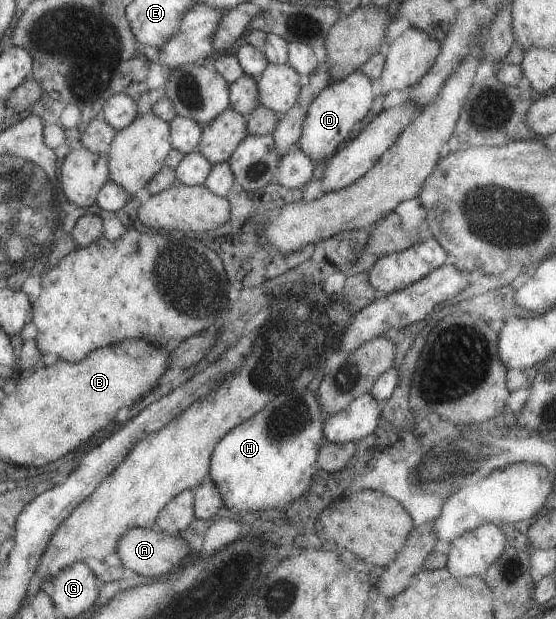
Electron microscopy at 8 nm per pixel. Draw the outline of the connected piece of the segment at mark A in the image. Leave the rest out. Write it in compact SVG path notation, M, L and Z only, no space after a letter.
M131 528L127 529L119 541L117 541L117 555L125 569L131 569L133 573L161 577L169 573L173 567L179 565L179 561L191 551L191 547L181 539L179 535L167 535L167 533L156 532L152 528Z

